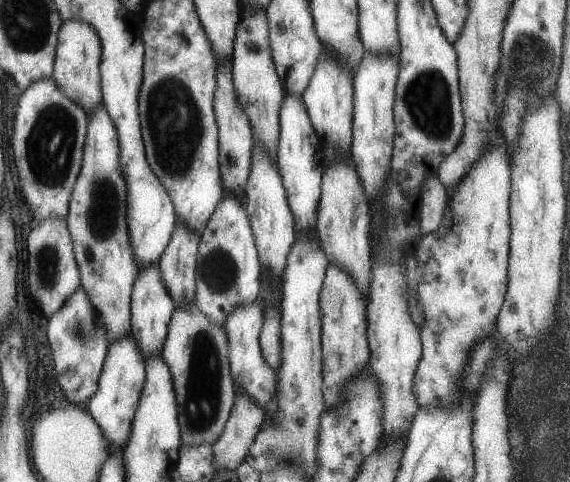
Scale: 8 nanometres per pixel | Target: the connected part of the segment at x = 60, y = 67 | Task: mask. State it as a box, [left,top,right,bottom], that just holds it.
[52,20,102,115]

